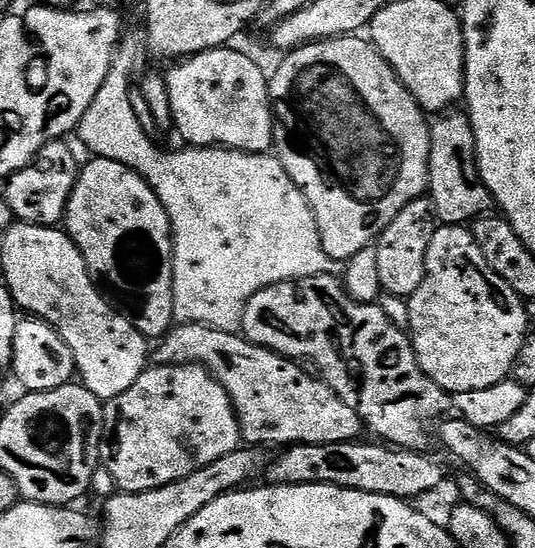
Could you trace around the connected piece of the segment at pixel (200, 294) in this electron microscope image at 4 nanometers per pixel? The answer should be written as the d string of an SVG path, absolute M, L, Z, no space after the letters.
M128 40L122 41L117 47L117 53L113 55L113 63L107 72L107 80L103 80L103 88L95 92L95 100L91 100L91 108L83 116L83 120L77 126L76 137L81 137L81 142L90 150L90 155L115 160L127 168L141 174L147 180L147 184L159 196L159 200L167 208L169 219L173 225L173 317L178 323L199 322L203 326L213 326L217 330L237 332L241 330L241 317L245 311L245 305L263 288L274 286L280 282L291 282L295 278L310 278L316 274L340 275L343 270L342 263L327 256L327 252L321 243L321 237L317 231L317 221L309 202L305 199L305 193L291 180L291 176L283 168L281 159L272 153L249 154L245 150L231 150L216 146L203 146L200 148L181 148L178 154L168 154L156 146L154 139L143 130L139 124L138 107L133 107L133 98L129 95L129 77L133 74L133 65L137 62L137 46Z

